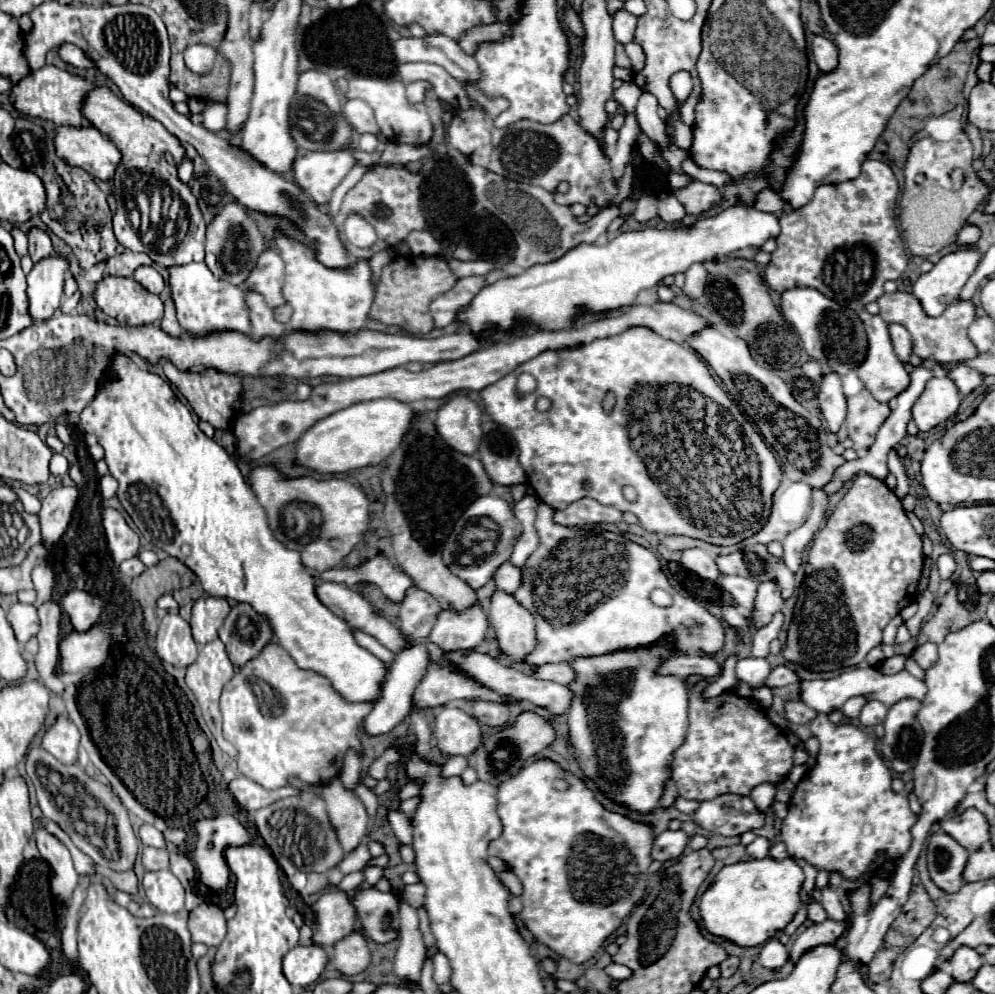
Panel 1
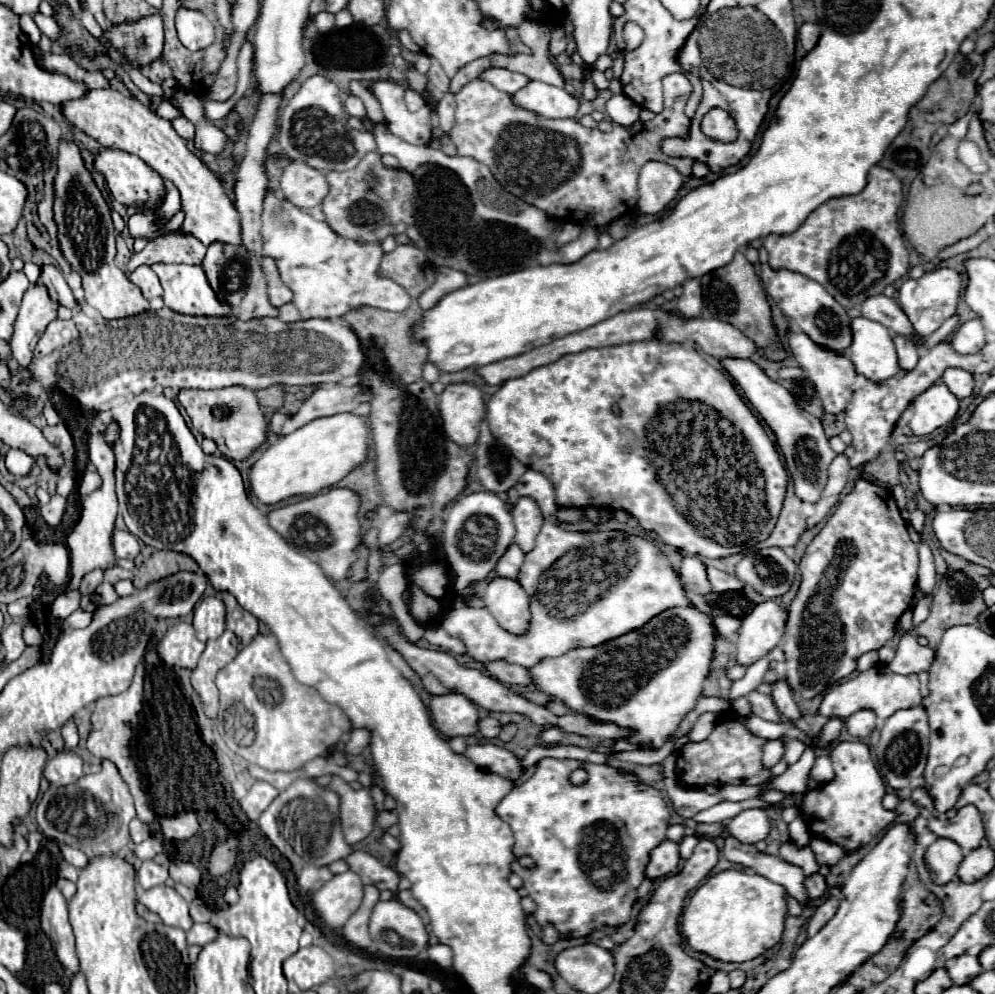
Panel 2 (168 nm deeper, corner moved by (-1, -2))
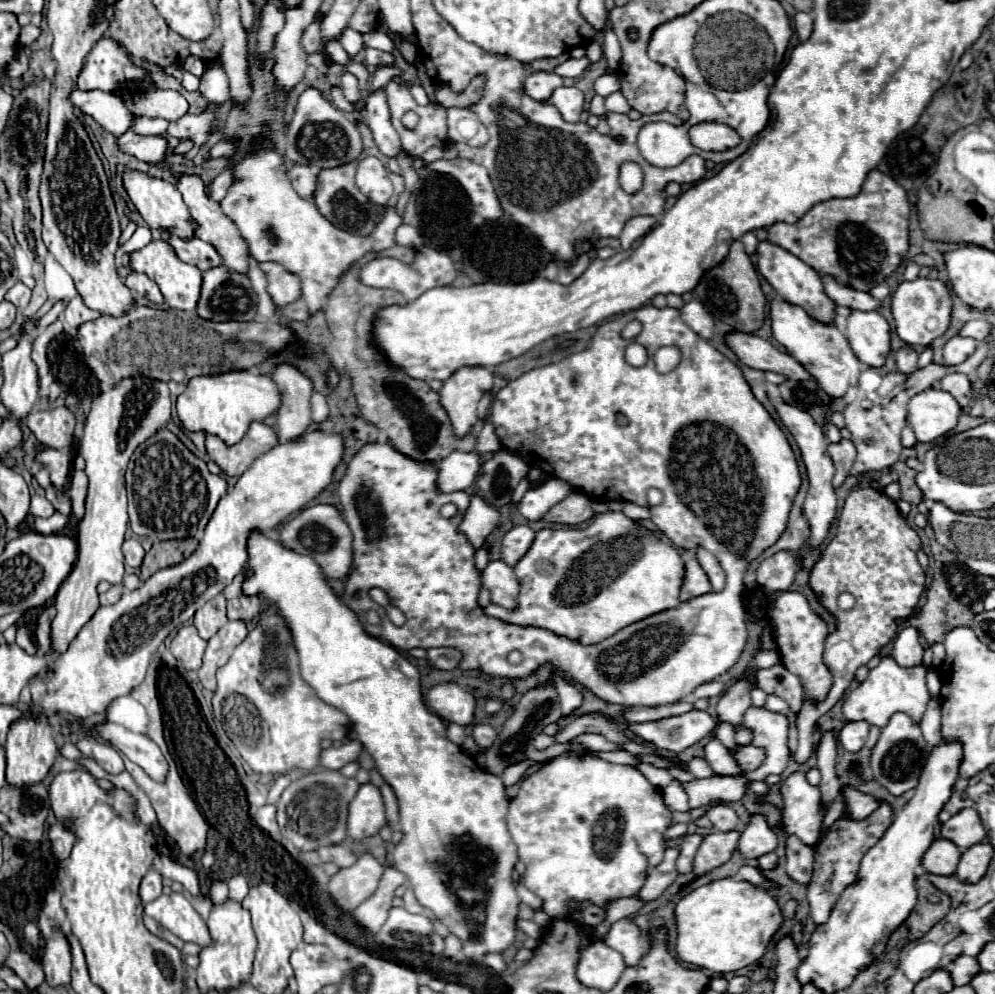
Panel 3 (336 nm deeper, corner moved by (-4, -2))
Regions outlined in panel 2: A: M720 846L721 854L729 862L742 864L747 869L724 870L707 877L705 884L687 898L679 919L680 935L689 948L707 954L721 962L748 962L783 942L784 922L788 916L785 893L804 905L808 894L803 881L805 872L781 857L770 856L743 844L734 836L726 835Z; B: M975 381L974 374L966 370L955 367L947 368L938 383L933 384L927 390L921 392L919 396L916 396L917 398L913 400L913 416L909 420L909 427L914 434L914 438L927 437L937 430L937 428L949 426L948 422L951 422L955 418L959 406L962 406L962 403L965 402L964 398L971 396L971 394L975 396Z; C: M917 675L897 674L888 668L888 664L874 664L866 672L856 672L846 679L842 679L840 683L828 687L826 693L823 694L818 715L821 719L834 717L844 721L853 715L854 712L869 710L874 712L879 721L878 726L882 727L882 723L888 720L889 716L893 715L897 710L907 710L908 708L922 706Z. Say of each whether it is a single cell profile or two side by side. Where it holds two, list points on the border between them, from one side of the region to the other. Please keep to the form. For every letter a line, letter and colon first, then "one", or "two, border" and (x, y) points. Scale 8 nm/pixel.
A: two, border (747, 870), (752, 870), (774, 883), (778, 883), (786, 892)
B: two, border (939, 382), (951, 392), (962, 402)
C: one

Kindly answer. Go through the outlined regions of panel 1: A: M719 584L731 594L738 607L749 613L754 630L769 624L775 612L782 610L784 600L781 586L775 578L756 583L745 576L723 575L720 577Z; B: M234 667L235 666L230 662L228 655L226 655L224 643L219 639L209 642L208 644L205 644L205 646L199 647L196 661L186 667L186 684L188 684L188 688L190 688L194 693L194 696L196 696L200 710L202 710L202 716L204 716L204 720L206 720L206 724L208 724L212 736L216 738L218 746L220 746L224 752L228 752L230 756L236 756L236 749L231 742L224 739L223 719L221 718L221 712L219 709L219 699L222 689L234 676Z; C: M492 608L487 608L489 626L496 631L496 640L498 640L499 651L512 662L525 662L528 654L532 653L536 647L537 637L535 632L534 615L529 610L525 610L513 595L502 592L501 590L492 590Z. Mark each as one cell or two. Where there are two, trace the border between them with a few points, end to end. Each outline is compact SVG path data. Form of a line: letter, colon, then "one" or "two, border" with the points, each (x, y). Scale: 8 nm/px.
A: two, border (759, 583), (753, 602), (754, 609), (749, 613)
B: one
C: one

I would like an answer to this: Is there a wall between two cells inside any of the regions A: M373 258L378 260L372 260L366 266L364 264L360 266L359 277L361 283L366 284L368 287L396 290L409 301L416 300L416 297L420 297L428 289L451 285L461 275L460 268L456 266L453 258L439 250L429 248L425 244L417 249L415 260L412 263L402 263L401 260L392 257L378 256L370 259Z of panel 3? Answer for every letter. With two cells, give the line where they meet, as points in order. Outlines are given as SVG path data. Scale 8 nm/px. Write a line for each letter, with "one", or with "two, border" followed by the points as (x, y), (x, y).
A: one

